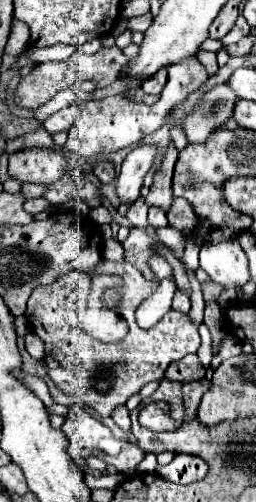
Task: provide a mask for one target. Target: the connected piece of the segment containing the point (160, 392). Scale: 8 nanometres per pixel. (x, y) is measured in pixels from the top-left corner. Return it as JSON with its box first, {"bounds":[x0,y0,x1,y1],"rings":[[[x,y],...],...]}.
{"bounds":[147,378,181,402],"rings":[[[163,378],[159,388],[147,400],[165,400],[165,402],[181,402],[181,384]]]}

